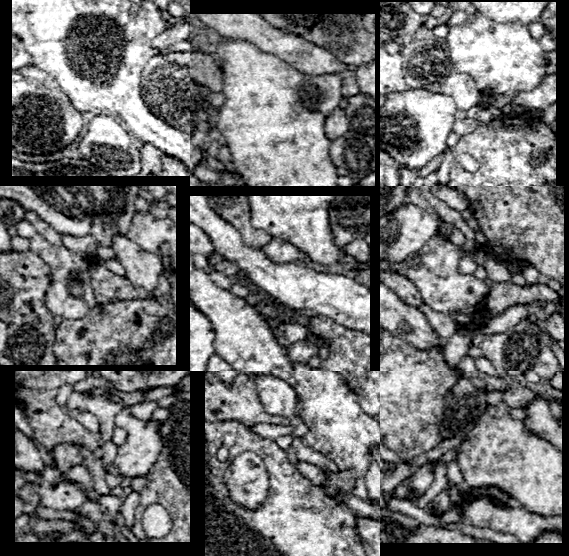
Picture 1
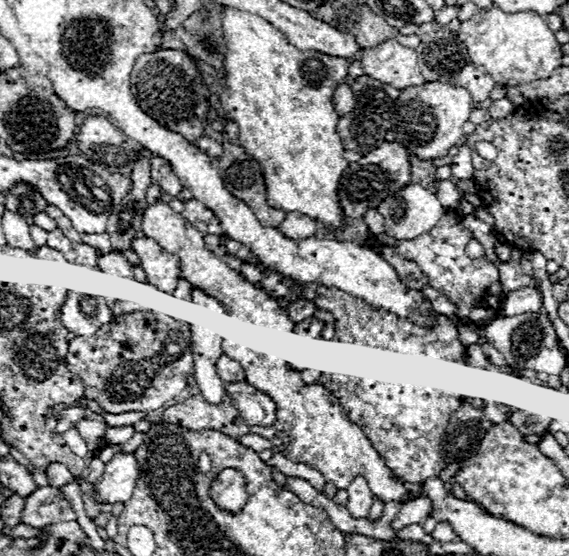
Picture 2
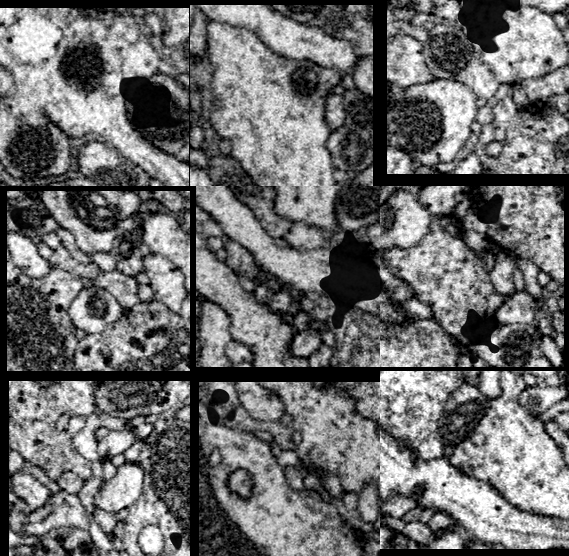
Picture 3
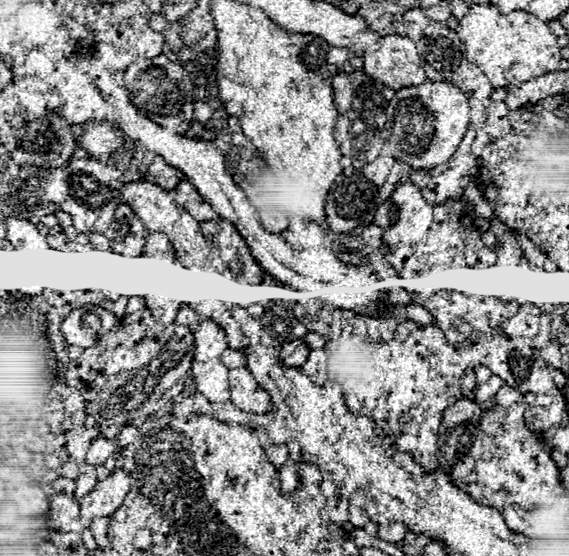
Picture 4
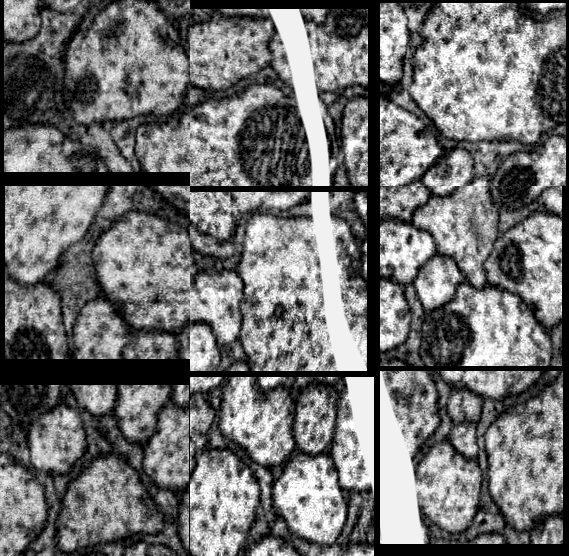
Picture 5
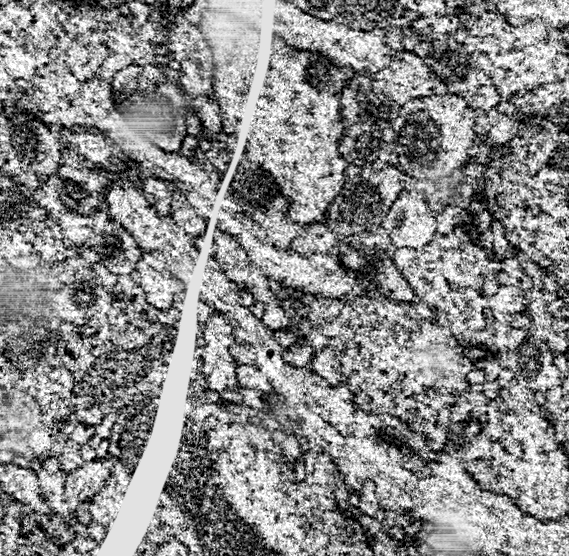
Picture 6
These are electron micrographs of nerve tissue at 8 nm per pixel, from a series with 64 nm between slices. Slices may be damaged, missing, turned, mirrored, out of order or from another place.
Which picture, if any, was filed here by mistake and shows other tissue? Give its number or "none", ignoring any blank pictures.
5

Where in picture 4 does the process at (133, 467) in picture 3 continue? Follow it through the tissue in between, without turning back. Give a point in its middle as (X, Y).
(104, 500)

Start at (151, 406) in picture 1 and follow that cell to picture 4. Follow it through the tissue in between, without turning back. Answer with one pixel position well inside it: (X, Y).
(101, 449)

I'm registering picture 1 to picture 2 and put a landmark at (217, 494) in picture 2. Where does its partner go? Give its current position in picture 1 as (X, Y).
(235, 480)

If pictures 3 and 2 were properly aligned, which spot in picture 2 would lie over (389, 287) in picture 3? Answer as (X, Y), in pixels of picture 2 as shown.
(399, 273)

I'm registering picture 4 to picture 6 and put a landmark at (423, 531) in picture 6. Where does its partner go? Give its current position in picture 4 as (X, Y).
(415, 543)

